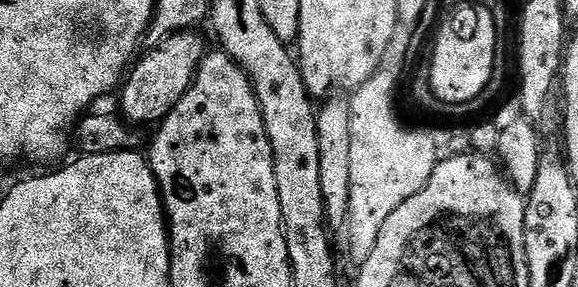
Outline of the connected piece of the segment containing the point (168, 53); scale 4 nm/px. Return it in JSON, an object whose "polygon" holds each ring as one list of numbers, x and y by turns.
{"polygon":[[195,31,170,34,161,44,148,48,146,50,148,53,144,52,134,62,121,86,121,94,123,93,121,113,130,124,136,127,151,124,154,126,171,114,173,107,195,80,199,65,209,52,209,46,197,34]]}

